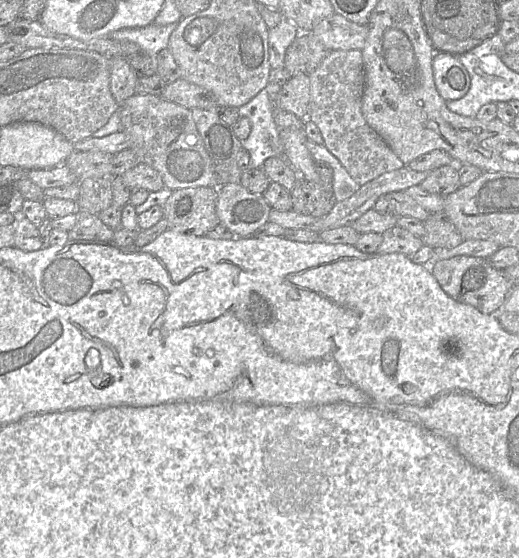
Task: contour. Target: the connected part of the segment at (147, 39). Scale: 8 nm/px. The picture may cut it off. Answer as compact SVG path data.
M155 23L145 27L123 28L111 32L108 36L114 40L128 40L136 43L141 51L149 56L155 56L158 52L168 47L171 33L178 23L159 26Z

